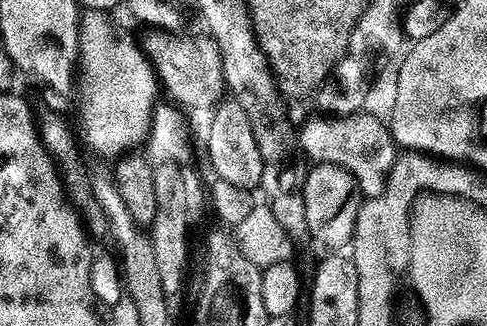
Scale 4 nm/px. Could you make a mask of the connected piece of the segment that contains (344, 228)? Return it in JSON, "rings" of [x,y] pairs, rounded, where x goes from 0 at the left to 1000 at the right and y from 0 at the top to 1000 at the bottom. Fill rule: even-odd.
{"rings":[[[659,497],[641,506],[630,528],[622,598],[632,721],[641,733],[649,730],[659,752],[674,755],[669,764],[680,773],[696,773],[719,758],[729,727],[729,678],[741,617],[729,543],[692,503]]]}

